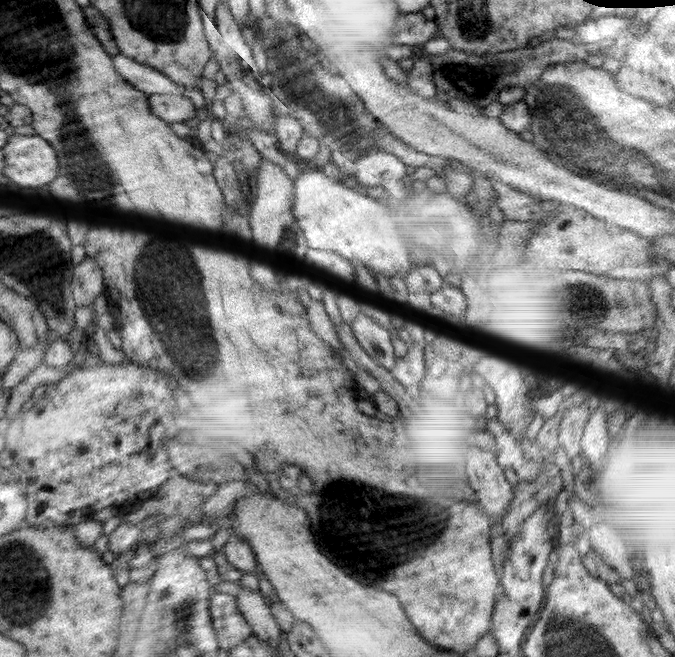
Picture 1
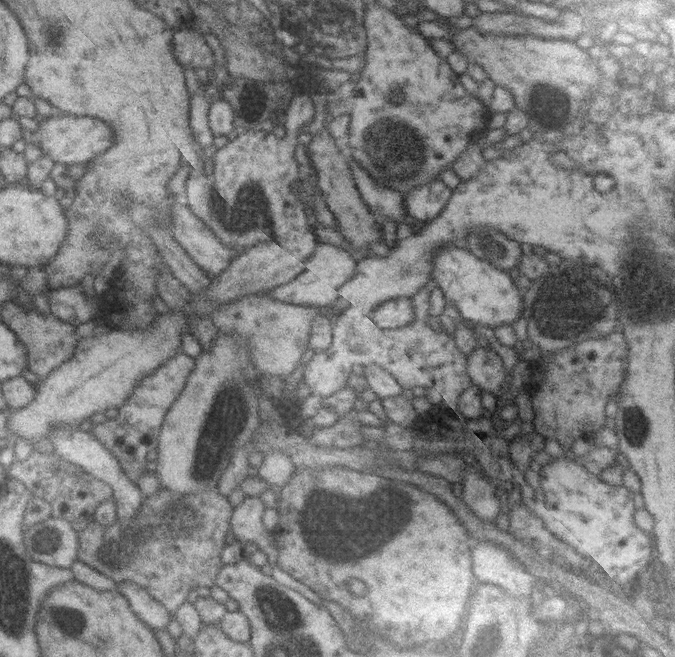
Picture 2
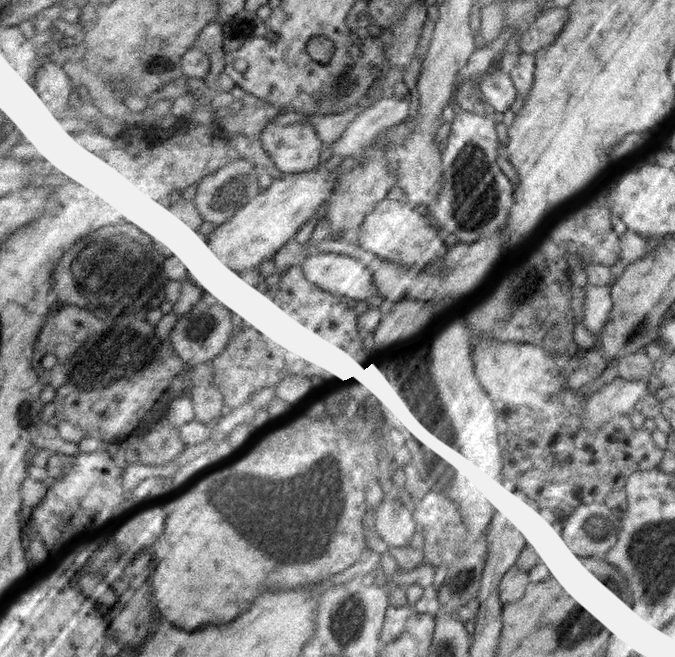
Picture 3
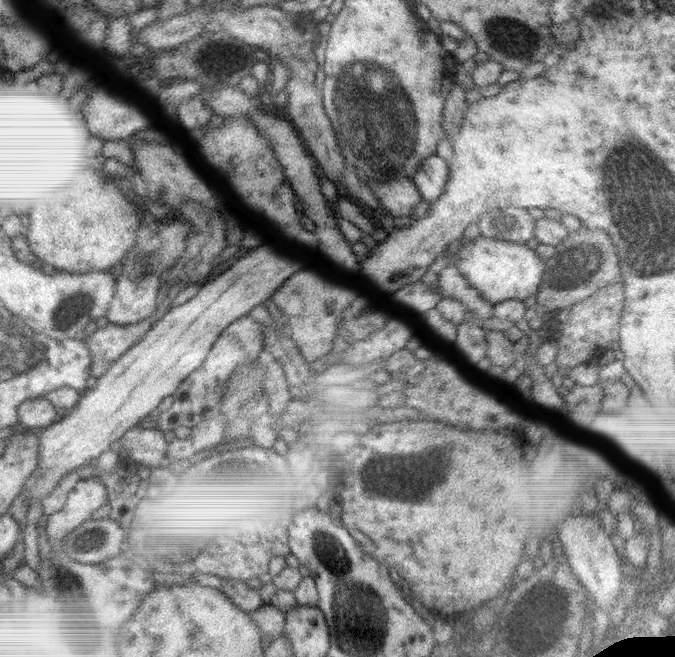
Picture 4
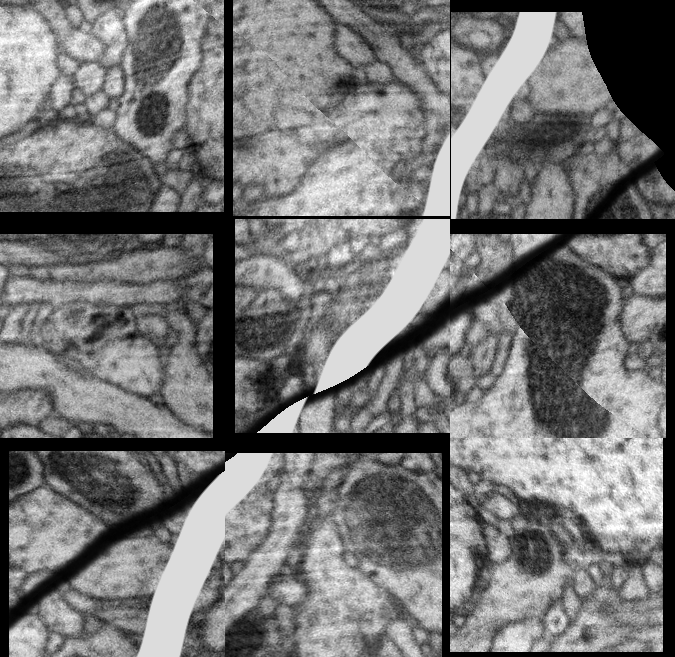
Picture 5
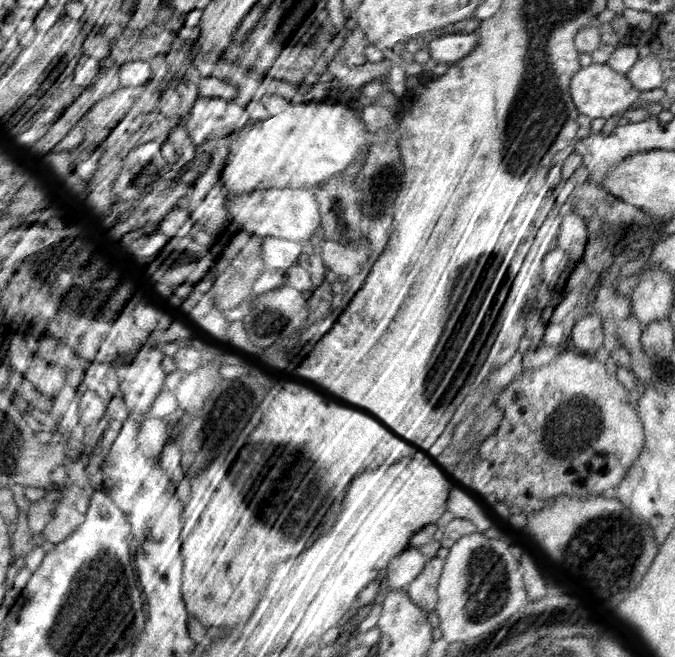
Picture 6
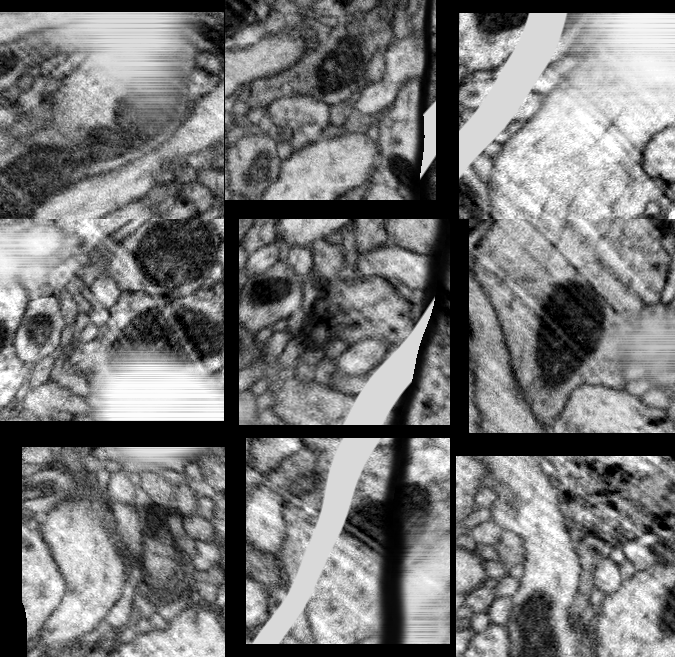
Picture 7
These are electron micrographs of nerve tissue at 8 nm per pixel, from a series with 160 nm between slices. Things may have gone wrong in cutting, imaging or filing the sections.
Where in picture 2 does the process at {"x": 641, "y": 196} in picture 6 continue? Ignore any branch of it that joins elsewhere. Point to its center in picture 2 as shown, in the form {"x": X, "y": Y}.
{"x": 21, "y": 226}

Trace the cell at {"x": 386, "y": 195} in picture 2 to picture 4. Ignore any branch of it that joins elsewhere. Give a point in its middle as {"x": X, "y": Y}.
{"x": 399, "y": 198}

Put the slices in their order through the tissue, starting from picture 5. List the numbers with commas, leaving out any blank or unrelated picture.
5, 4, 2, 3, 7, 1, 6

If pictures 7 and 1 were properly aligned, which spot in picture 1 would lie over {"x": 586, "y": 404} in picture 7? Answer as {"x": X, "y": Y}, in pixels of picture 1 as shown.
{"x": 152, "y": 372}

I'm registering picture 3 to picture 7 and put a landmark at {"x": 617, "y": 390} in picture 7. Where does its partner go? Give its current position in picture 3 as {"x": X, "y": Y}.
{"x": 563, "y": 358}

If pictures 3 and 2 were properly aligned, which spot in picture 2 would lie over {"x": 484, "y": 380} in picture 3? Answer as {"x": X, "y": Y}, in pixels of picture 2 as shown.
{"x": 167, "y": 407}

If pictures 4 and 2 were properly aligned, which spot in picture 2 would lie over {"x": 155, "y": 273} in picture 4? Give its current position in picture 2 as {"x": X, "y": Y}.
{"x": 102, "y": 283}

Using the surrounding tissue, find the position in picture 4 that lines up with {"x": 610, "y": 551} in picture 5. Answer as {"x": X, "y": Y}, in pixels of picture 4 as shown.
{"x": 581, "y": 13}

